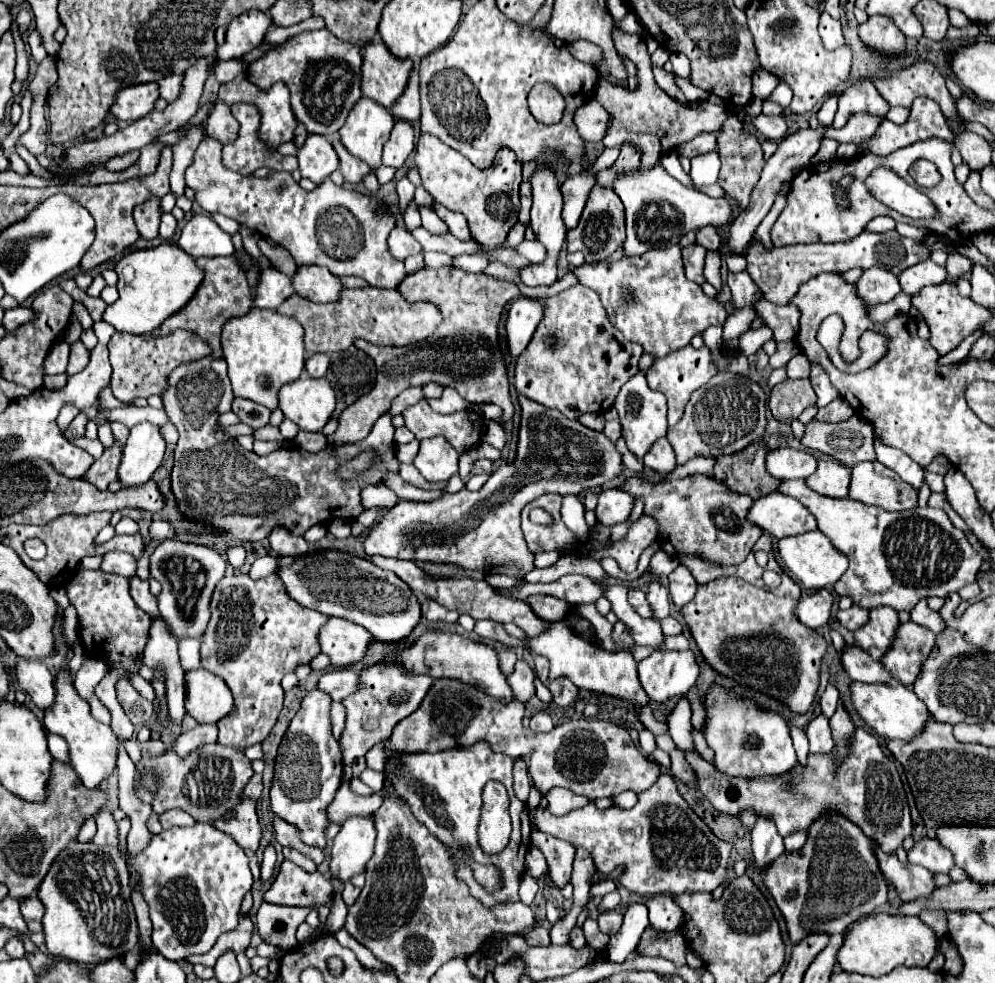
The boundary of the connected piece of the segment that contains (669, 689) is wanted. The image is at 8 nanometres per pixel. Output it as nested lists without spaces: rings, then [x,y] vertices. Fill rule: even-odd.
[[[654,649],[638,665],[640,683],[652,701],[666,703],[674,695],[686,693],[698,679],[698,663],[692,651]]]

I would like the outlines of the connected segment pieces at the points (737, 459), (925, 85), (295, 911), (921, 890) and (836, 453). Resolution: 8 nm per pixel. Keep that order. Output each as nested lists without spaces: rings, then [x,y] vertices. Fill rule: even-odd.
[[[754,442],[746,449],[734,453],[734,455],[720,455],[716,457],[714,461],[714,471],[712,471],[712,477],[716,477],[716,481],[724,481],[724,485],[736,493],[742,493],[742,495],[748,495],[752,499],[758,499],[758,497],[764,497],[768,493],[774,493],[778,491],[780,487],[780,479],[772,477],[766,469],[765,458],[770,449],[763,442]]]
[[[916,61],[906,69],[892,71],[888,77],[874,77],[872,83],[892,107],[910,107],[910,103],[922,95],[934,99],[940,105],[944,117],[958,117],[954,97],[948,93],[944,77],[930,61]]]
[[[264,901],[258,909],[256,931],[262,941],[290,951],[296,945],[296,929],[310,911],[312,907],[288,907]]]
[[[874,845],[872,849],[884,879],[898,891],[902,901],[912,901],[916,897],[926,897],[928,893],[932,893],[934,879],[928,869],[910,863],[904,865],[894,853],[884,853],[878,845]]]
[[[852,415],[842,423],[824,423],[812,419],[806,423],[802,445],[838,459],[846,467],[862,461],[876,461],[872,447],[872,425]]]

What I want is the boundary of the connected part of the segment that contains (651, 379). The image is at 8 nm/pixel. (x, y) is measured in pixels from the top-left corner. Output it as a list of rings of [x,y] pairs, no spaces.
[[[686,345],[682,349],[668,353],[666,357],[656,359],[652,363],[652,367],[646,371],[646,379],[648,379],[648,385],[652,389],[666,395],[666,399],[668,399],[668,423],[676,425],[676,421],[680,421],[680,417],[684,413],[684,405],[688,403],[690,393],[696,391],[698,387],[702,387],[704,383],[708,383],[716,373],[718,373],[718,367],[716,367],[716,363],[712,359],[712,351],[708,347],[694,349],[692,345]]]

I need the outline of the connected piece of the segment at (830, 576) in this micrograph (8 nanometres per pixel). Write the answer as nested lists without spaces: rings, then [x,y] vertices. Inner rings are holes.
[[[820,531],[796,535],[796,537],[784,537],[778,541],[778,553],[784,563],[784,569],[794,577],[802,587],[806,589],[820,589],[820,587],[832,587],[848,569],[848,557],[840,553],[828,537]]]

